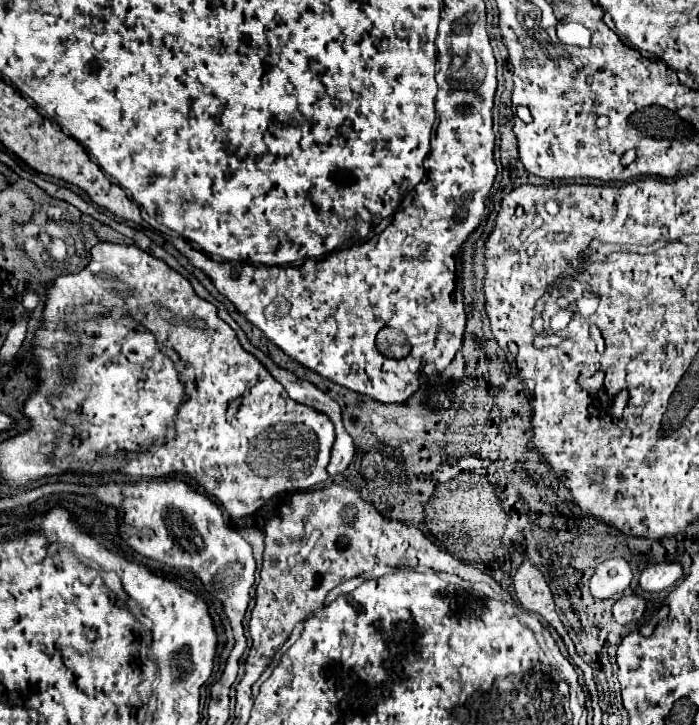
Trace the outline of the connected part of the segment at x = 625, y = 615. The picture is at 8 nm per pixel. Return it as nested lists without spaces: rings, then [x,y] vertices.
[[[624,595],[620,597],[614,607],[612,607],[612,613],[614,613],[614,619],[620,623],[620,625],[626,625],[630,621],[636,621],[644,615],[646,611],[646,603],[642,597],[636,597],[636,595]]]

